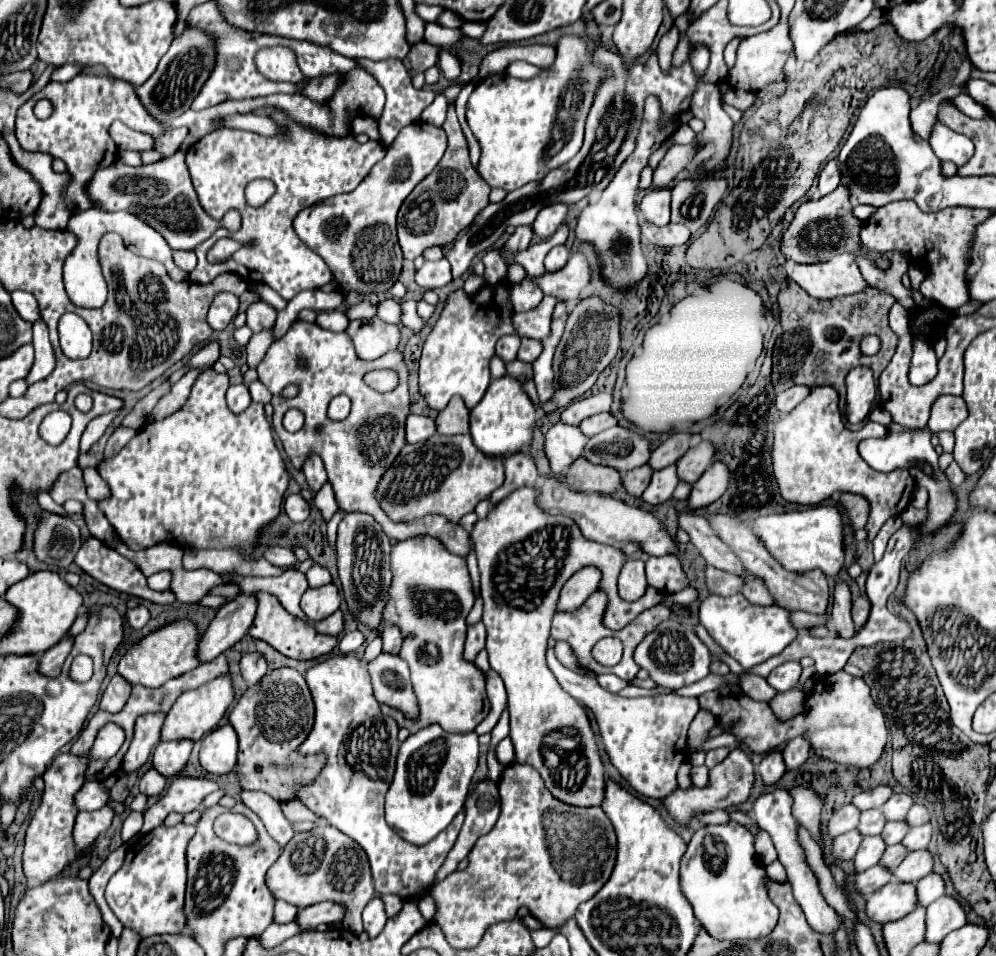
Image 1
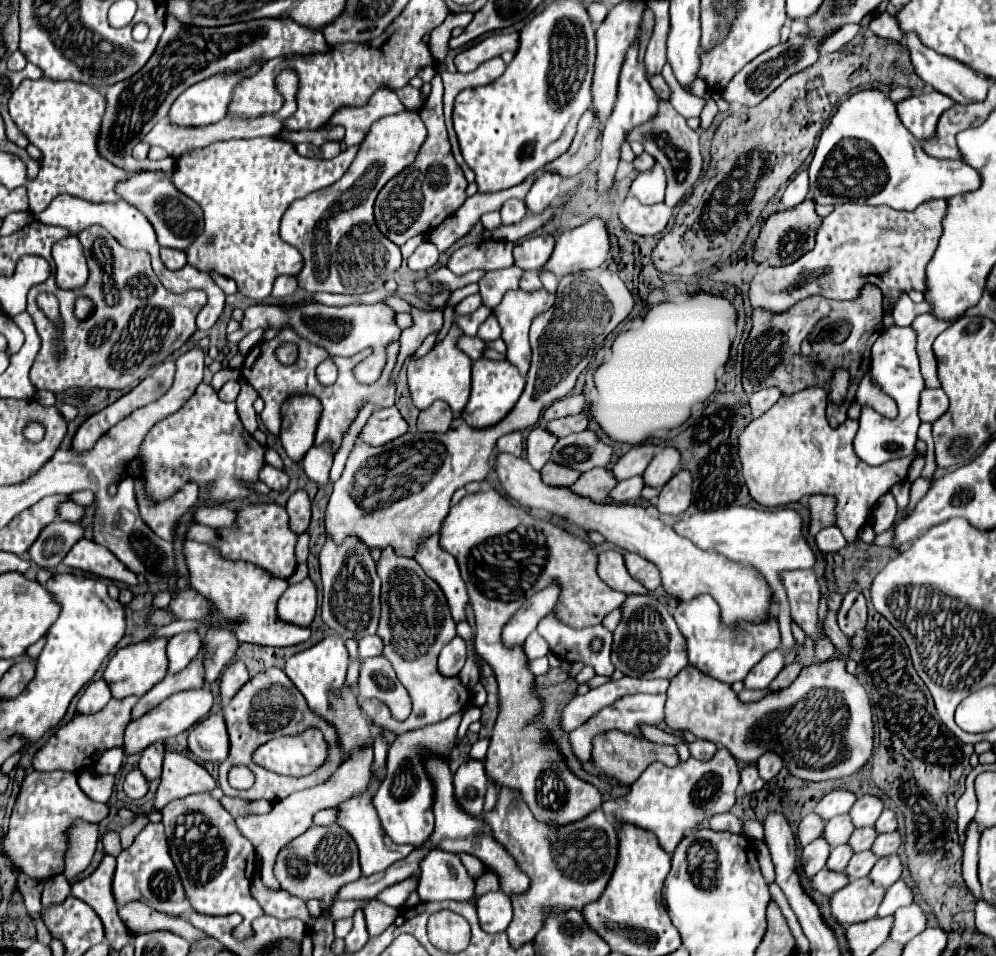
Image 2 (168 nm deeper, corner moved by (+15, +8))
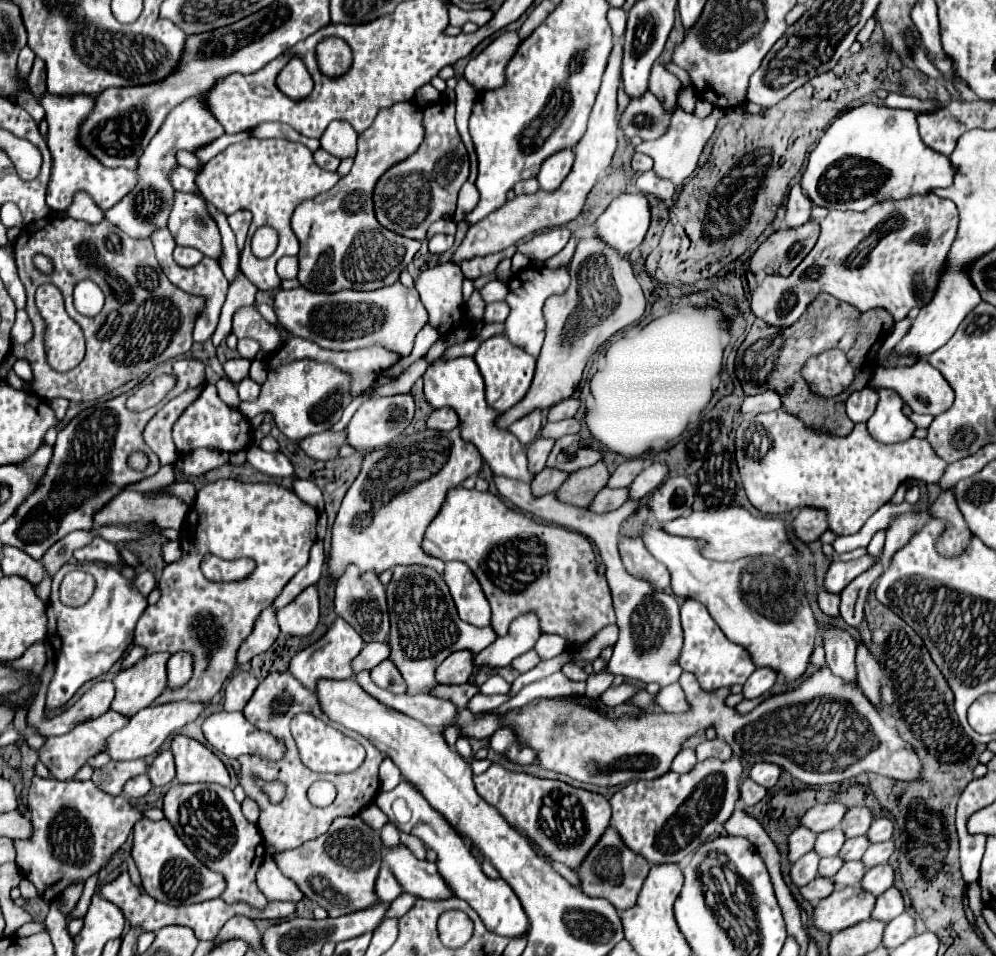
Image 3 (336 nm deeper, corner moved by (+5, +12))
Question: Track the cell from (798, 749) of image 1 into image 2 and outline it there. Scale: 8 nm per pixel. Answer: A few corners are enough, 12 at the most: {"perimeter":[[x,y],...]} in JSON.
{"perimeter":[[765,752],[755,766],[765,782],[779,774],[783,762]]}

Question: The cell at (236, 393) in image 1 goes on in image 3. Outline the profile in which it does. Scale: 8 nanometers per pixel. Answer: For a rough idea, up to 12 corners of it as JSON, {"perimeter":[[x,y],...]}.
{"perimeter":[[243,378],[239,388],[241,400],[255,400],[261,386],[251,378]]}

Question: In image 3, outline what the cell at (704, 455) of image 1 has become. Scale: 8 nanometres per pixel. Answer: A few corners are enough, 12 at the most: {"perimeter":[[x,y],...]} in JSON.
{"perimeter":[[653,462],[631,484],[629,498],[645,498],[667,478],[669,464]]}

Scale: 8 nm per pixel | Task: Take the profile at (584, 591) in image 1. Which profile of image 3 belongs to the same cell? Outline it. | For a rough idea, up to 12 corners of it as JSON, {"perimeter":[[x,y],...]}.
{"perimeter":[[525,612],[483,652],[475,666],[509,666],[539,636],[537,614]]}

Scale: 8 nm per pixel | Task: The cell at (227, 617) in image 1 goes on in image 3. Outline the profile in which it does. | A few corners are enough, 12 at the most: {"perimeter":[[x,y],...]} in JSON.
{"perimeter":[[185,650],[167,662],[169,688],[183,686],[193,672],[193,656]]}

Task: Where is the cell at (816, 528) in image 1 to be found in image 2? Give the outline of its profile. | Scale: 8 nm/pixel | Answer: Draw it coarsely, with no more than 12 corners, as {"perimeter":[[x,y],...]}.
{"perimeter":[[727,508],[677,520],[701,548],[781,572],[811,568],[795,510]]}

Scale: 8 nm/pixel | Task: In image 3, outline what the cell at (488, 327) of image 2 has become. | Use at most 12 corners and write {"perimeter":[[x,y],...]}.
{"perimeter":[[505,302],[487,304],[483,322],[505,322]]}

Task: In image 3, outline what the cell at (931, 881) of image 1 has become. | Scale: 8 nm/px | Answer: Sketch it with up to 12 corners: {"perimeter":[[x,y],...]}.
{"perimeter":[[893,886],[881,896],[871,918],[889,922],[905,912],[903,892]]}

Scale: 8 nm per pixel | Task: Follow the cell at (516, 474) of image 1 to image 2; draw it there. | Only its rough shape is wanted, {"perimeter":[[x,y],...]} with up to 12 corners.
{"perimeter":[[511,432],[497,440],[495,452],[521,456],[523,432]]}

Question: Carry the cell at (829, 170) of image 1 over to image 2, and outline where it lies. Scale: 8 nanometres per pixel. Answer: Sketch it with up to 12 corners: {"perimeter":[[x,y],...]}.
{"perimeter":[[799,172],[783,192],[779,210],[801,204],[809,190],[807,172]]}

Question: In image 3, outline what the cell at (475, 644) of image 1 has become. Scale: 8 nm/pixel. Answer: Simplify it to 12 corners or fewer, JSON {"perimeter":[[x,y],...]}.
{"perimeter":[[457,650],[437,668],[439,684],[465,684],[473,652]]}

